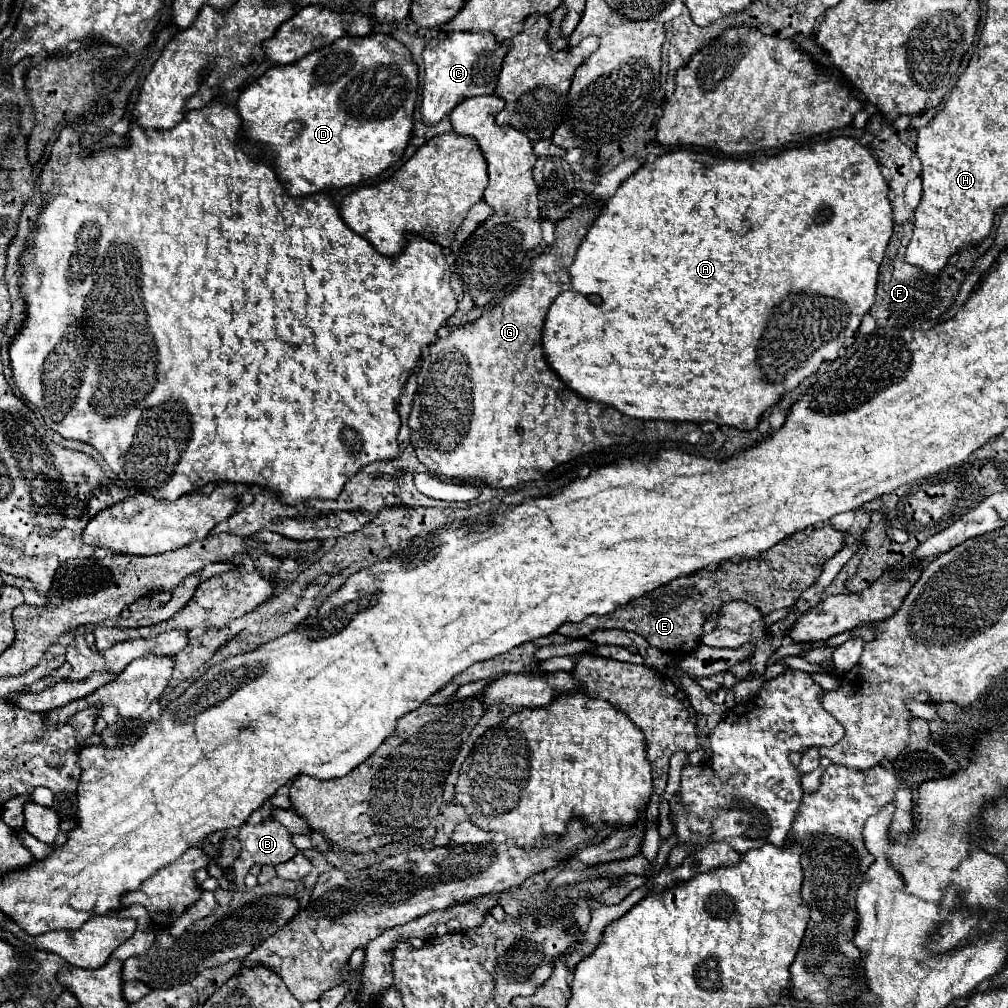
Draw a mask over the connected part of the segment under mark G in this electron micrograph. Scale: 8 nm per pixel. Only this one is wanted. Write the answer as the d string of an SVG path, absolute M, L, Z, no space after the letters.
M585 197L585 203L581 207L575 207L569 217L561 219L557 223L557 229L555 229L555 243L549 247L547 253L541 253L537 257L531 259L531 267L529 271L525 273L523 281L519 283L519 287L515 287L511 293L505 295L505 299L501 303L497 303L493 309L487 309L479 319L475 321L467 321L463 325L459 325L457 329L451 329L447 337L443 339L437 339L433 345L429 345L429 353L423 357L421 361L421 367L419 367L419 373L417 373L417 393L415 393L415 399L413 399L413 409L411 409L411 415L409 415L409 429L411 429L411 445L415 447L415 453L417 453L417 459L429 469L429 473L437 475L437 477L459 477L459 479L483 479L487 481L491 487L515 487L523 481L535 481L542 478L551 471L553 467L561 465L561 463L567 463L569 459L573 457L579 457L583 453L591 453L595 449L601 449L601 447L607 447L607 445L615 445L615 443L631 443L631 441L653 441L655 439L655 431L657 431L657 439L663 439L663 441L687 441L687 443L705 443L705 433L699 429L697 423L675 423L675 421L641 421L641 419L633 419L633 417L627 417L623 413L619 413L617 409L609 407L609 405L601 405L601 403L595 403L595 401L587 401L583 397L579 397L575 391L571 391L561 379L559 375L553 375L553 369L549 367L545 355L543 355L543 343L541 343L541 337L543 337L543 321L545 321L545 315L547 315L547 309L551 307L551 303L555 301L555 297L559 293L563 293L571 281L569 281L569 267L573 263L573 257L577 253L577 247L581 245L583 237L587 235L587 231L591 229L593 221L597 219L599 211L603 207L603 201L597 201L593 197Z

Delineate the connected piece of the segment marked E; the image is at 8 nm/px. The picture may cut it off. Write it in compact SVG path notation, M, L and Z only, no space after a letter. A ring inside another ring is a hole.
M833 525L797 531L775 547L763 551L757 559L743 559L737 563L725 561L711 571L701 569L691 577L681 577L677 581L671 581L669 585L663 585L647 593L645 597L631 601L625 607L617 607L617 611L611 615L593 615L583 619L581 623L565 623L557 629L557 633L579 639L597 629L625 629L641 635L649 645L661 649L667 655L683 657L697 649L697 645L701 643L703 623L709 615L719 615L725 601L747 601L763 615L791 607L807 587L815 585L825 561L839 553L843 545L845 533L835 529Z

